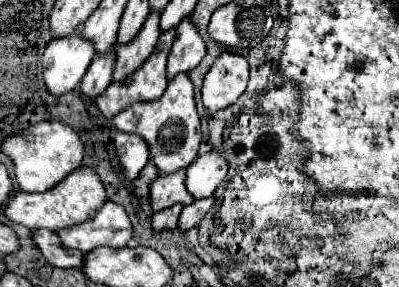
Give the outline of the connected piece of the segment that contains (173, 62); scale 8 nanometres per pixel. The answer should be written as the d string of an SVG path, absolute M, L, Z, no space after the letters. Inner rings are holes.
M182 20L182 24L176 28L176 40L172 44L170 56L168 56L168 68L166 68L166 78L172 80L180 72L190 72L194 70L200 60L206 54L206 44L200 38L196 26L192 20Z

